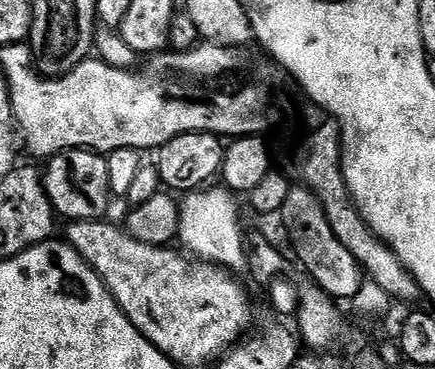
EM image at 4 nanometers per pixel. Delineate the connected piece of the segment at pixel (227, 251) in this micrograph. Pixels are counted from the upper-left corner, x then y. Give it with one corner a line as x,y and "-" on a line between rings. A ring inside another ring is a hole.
200,187
194,191
188,192
186,196
184,196
187,198
185,199
182,198
182,201
179,207
179,235
178,235
177,241
178,241
178,244
181,243
184,245
184,247
182,246
182,248
186,250
186,252
190,254
192,258
198,259
200,262
203,262
203,263
210,263
213,265
220,266
228,271
236,271
235,269
241,268
242,265
244,268
244,266
246,266
249,261
249,249
248,249
248,246
245,244
245,237
243,241
243,225
241,222
239,222
239,205
237,202
235,202
238,200
237,200
236,194
228,191
226,188
223,188
223,187
218,187
219,189
211,189
211,188
212,187

